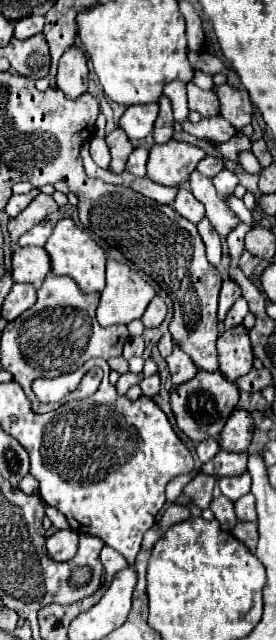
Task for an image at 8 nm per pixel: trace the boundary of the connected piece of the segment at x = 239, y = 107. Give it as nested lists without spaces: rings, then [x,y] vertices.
[[[229,83],[219,87],[219,103],[221,103],[221,115],[235,127],[243,127],[251,123],[251,101],[247,91],[243,89],[235,89]]]

